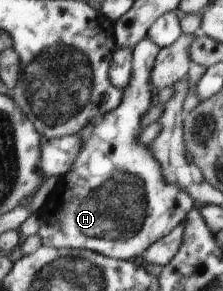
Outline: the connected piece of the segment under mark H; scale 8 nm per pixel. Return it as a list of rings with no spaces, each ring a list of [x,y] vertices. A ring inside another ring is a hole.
[[[143,39],[132,50],[133,76],[120,107],[79,133],[83,147],[71,172],[57,183],[58,194],[41,213],[38,234],[43,246],[90,250],[115,260],[137,259],[180,225],[195,207],[187,193],[166,181],[153,151],[149,153],[145,145],[137,143],[141,115],[151,105],[149,76],[160,52],[151,39]]]

